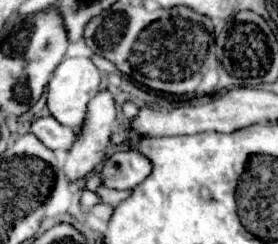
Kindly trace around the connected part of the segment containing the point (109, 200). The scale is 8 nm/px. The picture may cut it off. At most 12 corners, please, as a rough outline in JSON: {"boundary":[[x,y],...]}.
{"boundary":[[100,186],[96,194],[102,202],[118,206],[132,190],[112,190]]}

